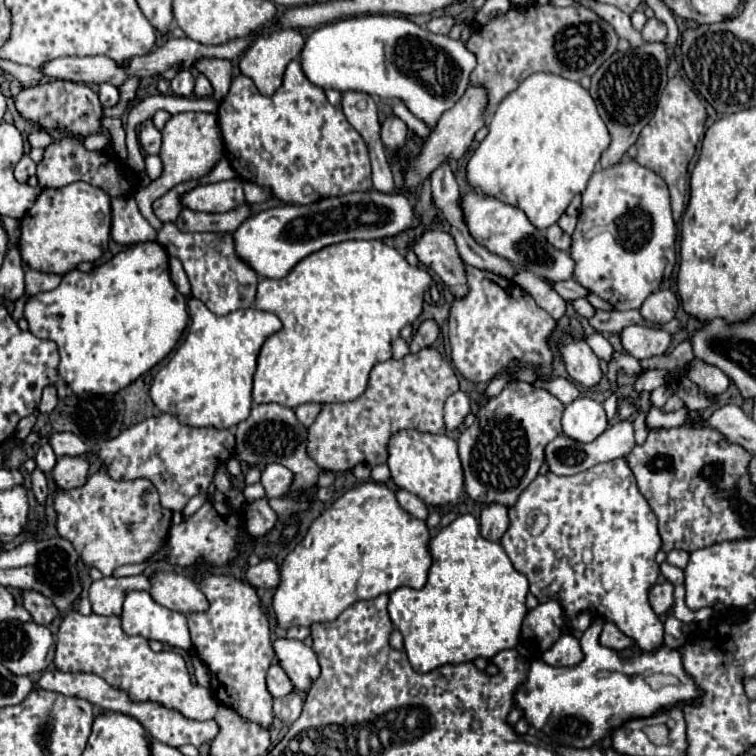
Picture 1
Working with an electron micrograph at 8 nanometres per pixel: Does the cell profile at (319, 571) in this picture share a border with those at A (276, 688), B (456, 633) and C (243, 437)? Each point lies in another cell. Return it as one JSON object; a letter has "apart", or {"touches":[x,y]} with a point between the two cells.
{"A":"apart","B":{"touches":[427,572]},"C":"apart"}

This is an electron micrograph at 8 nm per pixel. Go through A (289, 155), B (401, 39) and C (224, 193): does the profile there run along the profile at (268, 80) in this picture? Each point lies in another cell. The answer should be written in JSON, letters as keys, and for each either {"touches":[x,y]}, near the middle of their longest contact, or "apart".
{"A":{"touches":[255,84]},"B":{"touches":[301,48]},"C":"apart"}

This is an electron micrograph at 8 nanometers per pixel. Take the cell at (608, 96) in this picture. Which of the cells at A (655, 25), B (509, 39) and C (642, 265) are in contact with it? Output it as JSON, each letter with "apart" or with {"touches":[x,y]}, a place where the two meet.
{"A":{"touches":[653,42]},"B":{"touches":[603,62]},"C":{"touches":[612,165]}}

